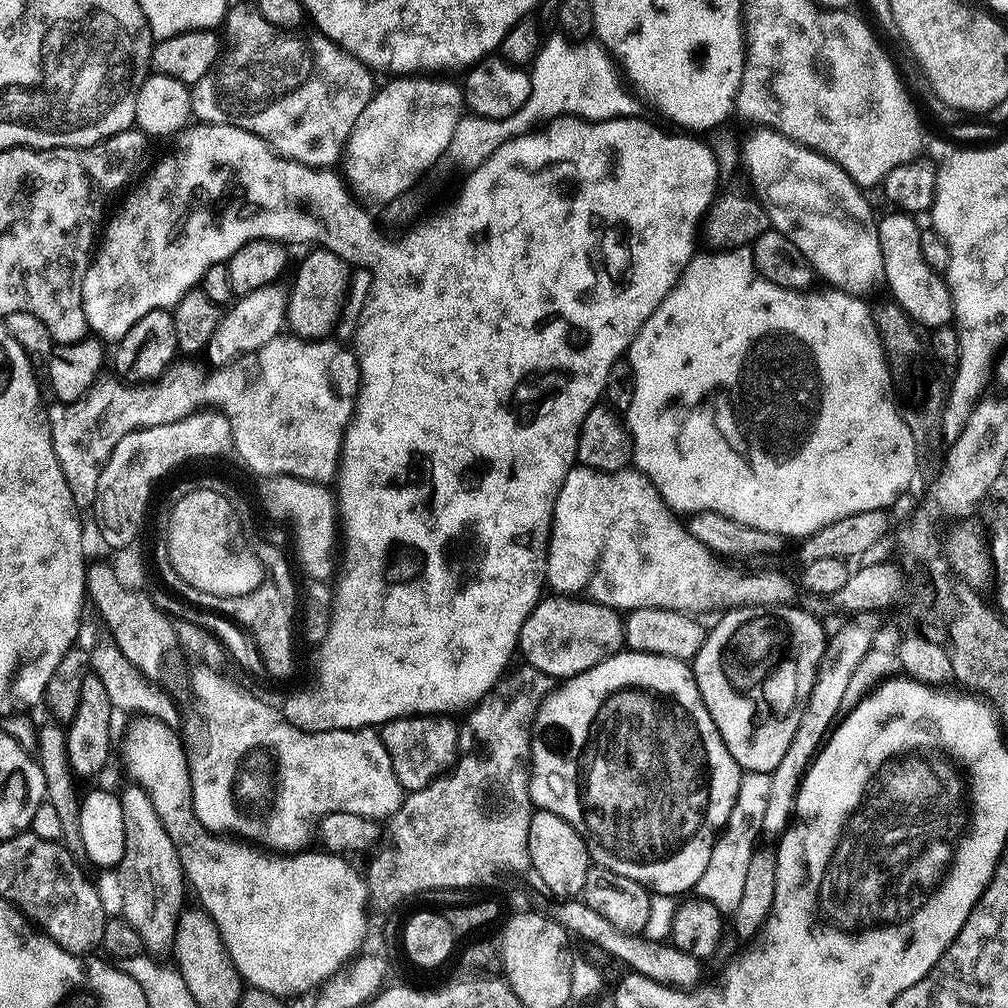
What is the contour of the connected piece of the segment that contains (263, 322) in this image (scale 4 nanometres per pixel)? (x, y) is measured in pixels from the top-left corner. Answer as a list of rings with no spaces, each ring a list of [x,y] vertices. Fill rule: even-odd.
[[[268,285],[248,292],[239,297],[221,315],[221,320],[213,330],[204,349],[204,356],[213,363],[213,367],[225,367],[244,355],[256,352],[276,336],[281,335],[286,324],[287,299],[285,291],[279,288]]]

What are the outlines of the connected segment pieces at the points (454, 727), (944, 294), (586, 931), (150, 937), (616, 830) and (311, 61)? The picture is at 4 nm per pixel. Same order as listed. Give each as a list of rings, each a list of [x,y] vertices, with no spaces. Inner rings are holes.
[[[451,715],[439,716],[403,716],[383,725],[379,729],[378,739],[384,745],[386,754],[390,754],[390,766],[398,778],[405,793],[416,792],[424,788],[437,776],[445,772],[458,758],[458,724]]]
[[[892,210],[889,216],[880,216],[876,225],[878,230],[878,246],[882,246],[882,262],[884,263],[884,280],[892,291],[891,299],[917,325],[925,324],[928,330],[943,328],[953,319],[952,291],[948,289],[948,281],[941,273],[930,270],[926,266],[926,258],[922,258],[920,230],[911,215],[907,212]]]
[[[568,898],[559,904],[561,905],[558,910],[551,911],[552,919],[559,921],[575,939],[577,936],[580,940],[589,940],[594,947],[601,948],[606,955],[621,960],[626,966],[625,969],[642,974],[668,988],[696,990],[701,987],[701,961],[678,950],[675,944],[663,940],[649,940],[643,934],[618,930],[618,926],[614,926],[608,919],[602,918],[602,914],[598,914],[598,910],[590,910],[590,906],[586,906],[583,899]]]
[[[129,784],[129,788],[119,789],[118,792],[126,829],[126,850],[122,850],[122,862],[114,869],[116,884],[120,887],[119,911],[124,920],[138,932],[145,949],[168,950],[172,947],[177,912],[181,907],[182,873],[164,824],[158,818],[158,810],[154,810],[154,802],[150,802],[146,790],[139,784]]]
[[[621,650],[590,666],[590,670],[567,677],[561,684],[564,685],[561,688],[559,685],[544,700],[532,724],[532,759],[528,785],[533,805],[539,811],[558,814],[558,818],[570,822],[570,826],[574,826],[574,830],[578,830],[586,842],[593,865],[614,870],[614,874],[622,874],[622,878],[634,878],[634,882],[644,885],[658,896],[680,898],[683,892],[691,893],[698,878],[702,878],[706,865],[710,863],[716,837],[723,832],[730,818],[730,810],[734,810],[734,802],[738,798],[738,782],[742,775],[738,762],[734,762],[730,750],[726,750],[726,742],[722,742],[722,734],[718,734],[718,726],[714,726],[714,718],[710,718],[710,710],[706,710],[706,702],[702,702],[691,663],[669,656]]]
[[[233,3],[228,9],[226,17],[226,29],[228,28],[228,40],[226,36],[226,51],[221,55],[216,67],[210,69],[203,78],[196,84],[191,85],[192,94],[192,115],[197,121],[205,124],[225,124],[226,126],[238,126],[247,132],[253,132],[258,138],[262,138],[268,147],[272,148],[280,156],[284,156],[287,160],[293,160],[299,164],[308,164],[311,168],[327,168],[335,165],[343,157],[345,144],[350,138],[351,131],[354,130],[354,124],[358,121],[358,114],[365,109],[366,104],[370,102],[374,85],[372,79],[374,73],[371,68],[367,68],[362,61],[354,58],[346,50],[342,50],[333,40],[327,36],[319,34],[311,34],[312,36],[299,36],[301,33],[296,30],[279,28],[270,22],[266,22],[266,18],[262,18],[262,14],[256,12],[255,7],[244,4]]]

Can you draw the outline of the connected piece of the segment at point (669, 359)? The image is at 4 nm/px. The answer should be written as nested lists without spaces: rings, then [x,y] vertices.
[[[751,247],[716,250],[711,254],[713,256],[703,256],[703,254],[693,256],[692,261],[686,266],[686,270],[676,279],[676,285],[672,287],[668,297],[661,302],[658,310],[654,310],[654,314],[650,314],[650,318],[646,318],[646,322],[638,330],[634,342],[626,353],[626,363],[632,368],[632,401],[626,413],[626,427],[632,441],[631,463],[634,465],[635,471],[640,472],[641,475],[647,478],[673,513],[713,512],[714,514],[722,514],[734,522],[742,522],[746,526],[754,526],[758,530],[766,530],[770,534],[778,534],[782,538],[788,538],[788,536],[796,536],[795,538],[809,536],[818,530],[822,530],[822,526],[830,526],[830,522],[838,522],[838,518],[846,518],[850,514],[862,514],[870,510],[887,510],[899,498],[900,491],[911,482],[912,475],[916,472],[916,448],[918,448],[918,442],[914,438],[910,426],[906,426],[906,422],[900,417],[898,400],[892,387],[892,376],[888,373],[888,363],[884,357],[884,347],[880,344],[876,327],[872,321],[872,308],[869,305],[864,305],[860,301],[863,299],[851,292],[839,290],[816,292],[817,290],[797,290],[774,286],[774,282],[770,282],[756,273]]]

